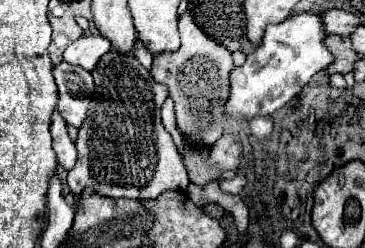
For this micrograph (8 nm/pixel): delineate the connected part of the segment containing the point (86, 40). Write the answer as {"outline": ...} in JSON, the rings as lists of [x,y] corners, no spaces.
{"outline":[[[83,35],[79,39],[75,39],[63,53],[63,59],[73,63],[73,65],[81,65],[87,71],[93,71],[93,67],[97,65],[97,61],[101,59],[101,55],[105,55],[111,49],[111,41],[103,35]]]}

